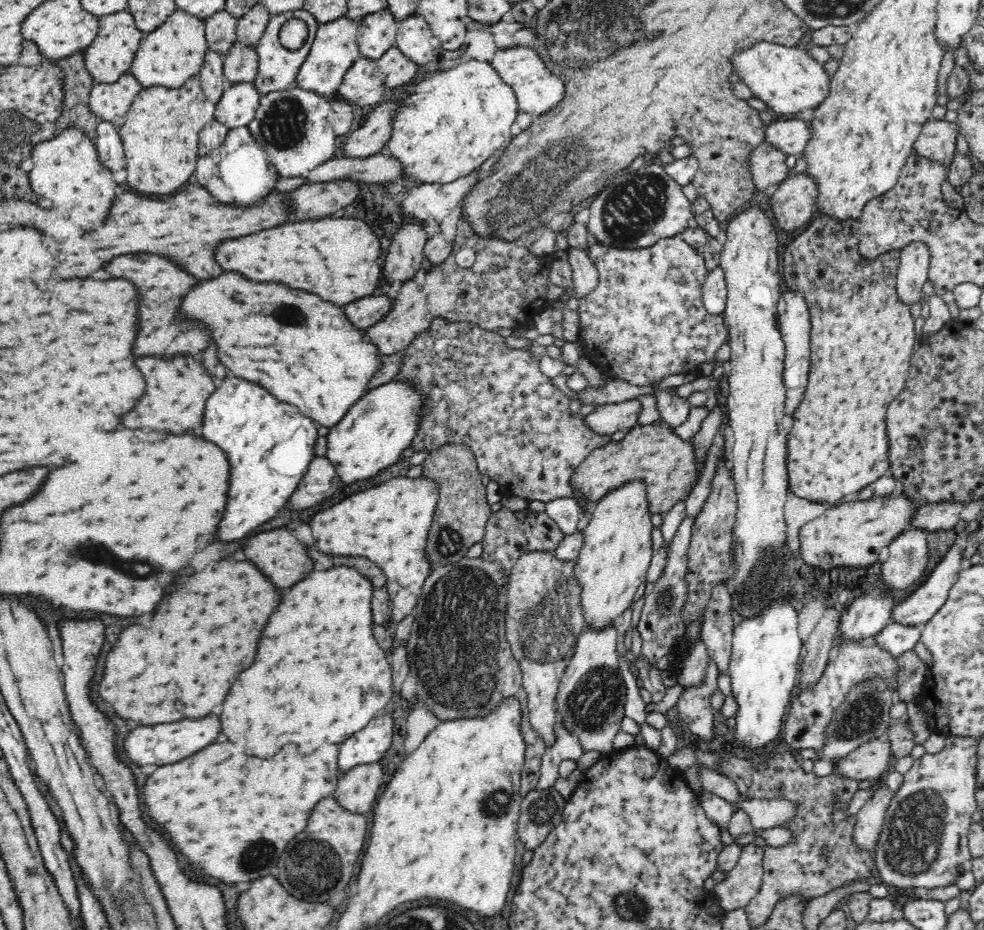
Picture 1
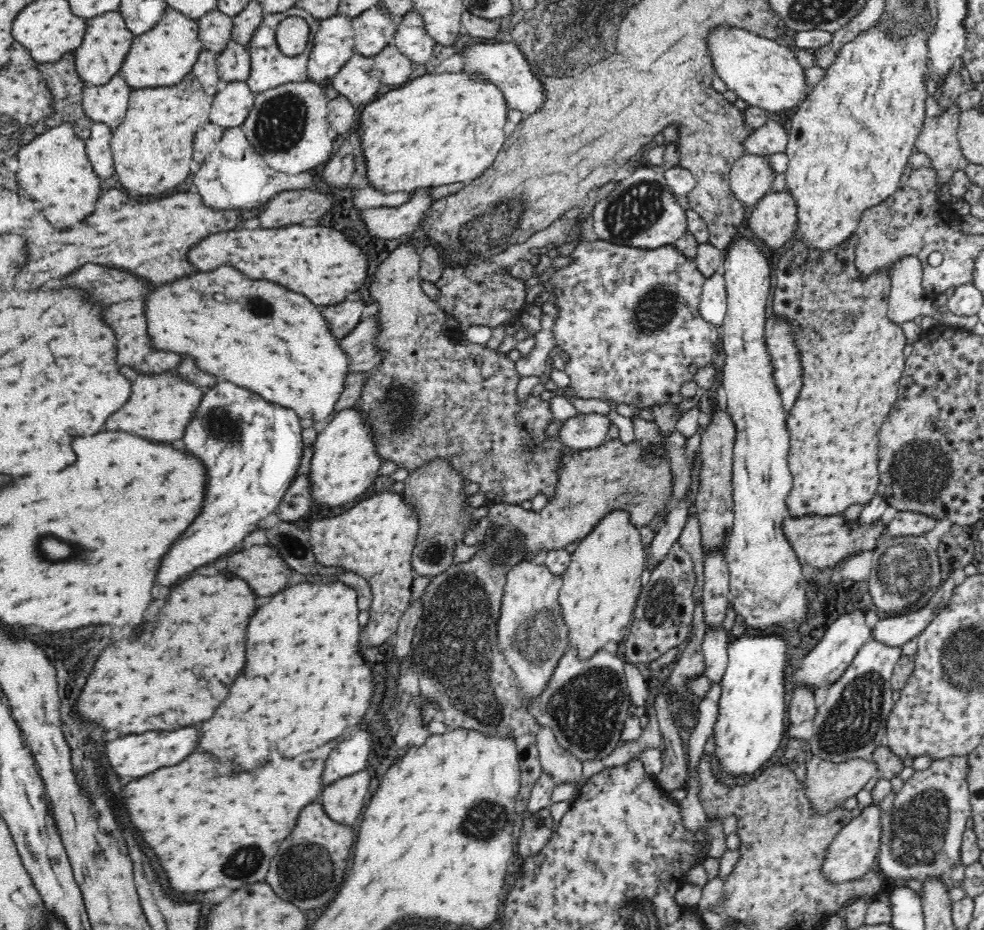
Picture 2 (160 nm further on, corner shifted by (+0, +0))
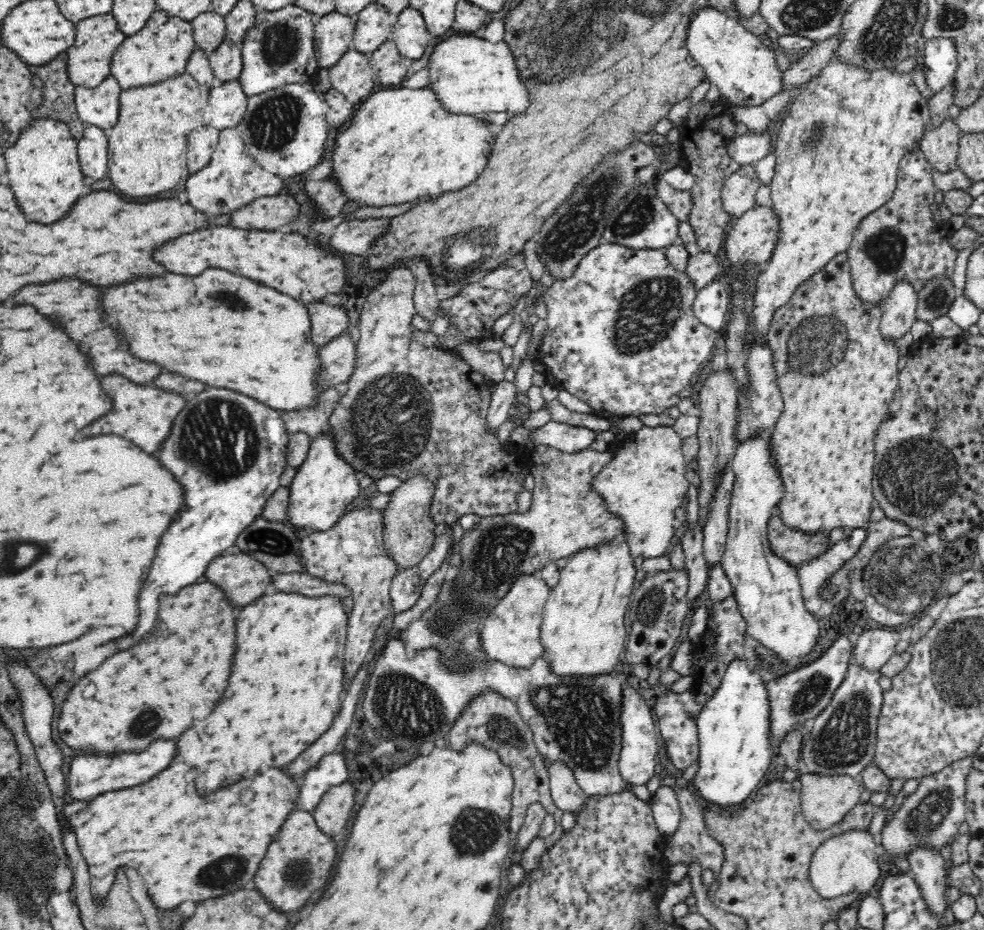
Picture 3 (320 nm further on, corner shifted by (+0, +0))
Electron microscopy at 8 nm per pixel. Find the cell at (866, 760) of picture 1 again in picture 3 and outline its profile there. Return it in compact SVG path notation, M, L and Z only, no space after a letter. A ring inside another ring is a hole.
M808 773L799 776L801 782L801 811L806 822L816 830L828 830L840 822L848 812L860 803L864 791L858 778L850 776L814 775Z

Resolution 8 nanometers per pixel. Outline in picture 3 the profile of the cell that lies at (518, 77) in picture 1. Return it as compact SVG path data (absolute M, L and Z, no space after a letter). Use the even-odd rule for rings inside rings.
M455 32L434 47L425 67L429 73L430 88L443 110L451 114L478 116L506 112L522 114L530 107L526 86L521 82L514 56L503 41L486 42L474 35Z

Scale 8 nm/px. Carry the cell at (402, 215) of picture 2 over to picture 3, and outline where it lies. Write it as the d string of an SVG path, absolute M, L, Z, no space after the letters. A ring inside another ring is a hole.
M369 218L367 220L342 221L334 229L334 236L330 236L330 250L334 250L338 256L344 254L345 258L350 255L364 256L368 246L384 234L390 226L388 218Z

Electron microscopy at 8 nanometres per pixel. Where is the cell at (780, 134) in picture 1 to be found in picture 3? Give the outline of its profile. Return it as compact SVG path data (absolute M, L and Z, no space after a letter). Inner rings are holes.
M768 131L736 135L726 146L726 153L730 155L730 159L740 165L754 164L770 152L772 152L772 140Z

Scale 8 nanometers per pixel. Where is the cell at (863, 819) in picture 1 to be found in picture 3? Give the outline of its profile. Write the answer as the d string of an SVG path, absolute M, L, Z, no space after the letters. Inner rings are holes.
M867 830L848 831L825 840L814 852L809 866L809 879L814 891L824 899L852 893L867 896L880 878L882 870L878 857L881 854L883 847L874 843L874 838Z

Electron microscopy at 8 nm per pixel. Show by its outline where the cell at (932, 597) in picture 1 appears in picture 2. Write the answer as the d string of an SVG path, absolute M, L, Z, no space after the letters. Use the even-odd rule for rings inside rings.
M936 599L910 614L902 612L880 619L871 630L870 638L886 647L901 647L909 640L916 639L933 619L934 604L936 604Z

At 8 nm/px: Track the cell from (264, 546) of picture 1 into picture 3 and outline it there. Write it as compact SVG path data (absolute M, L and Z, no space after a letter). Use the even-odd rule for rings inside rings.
M248 554L214 558L206 568L206 582L218 586L232 606L250 604L271 584L268 569Z

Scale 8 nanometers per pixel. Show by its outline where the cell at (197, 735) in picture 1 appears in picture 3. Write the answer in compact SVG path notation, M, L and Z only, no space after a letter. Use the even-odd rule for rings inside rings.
M158 740L158 742L152 742L152 746L140 754L121 754L114 756L114 758L106 755L75 754L68 768L67 794L73 801L86 802L88 798L94 798L104 792L122 790L122 788L136 786L140 782L148 782L154 774L162 772L170 764L170 760L174 758L174 752L176 752L174 740Z

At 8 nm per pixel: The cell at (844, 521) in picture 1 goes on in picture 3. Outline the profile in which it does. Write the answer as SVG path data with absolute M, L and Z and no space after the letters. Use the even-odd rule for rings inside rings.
M778 513L768 522L767 538L771 552L794 566L824 555L829 550L828 534L803 534L798 530L789 530Z

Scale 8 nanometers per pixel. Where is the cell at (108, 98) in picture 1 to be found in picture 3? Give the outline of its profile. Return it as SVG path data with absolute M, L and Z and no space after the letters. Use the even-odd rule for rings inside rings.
M111 76L96 88L76 86L74 105L79 120L86 125L98 126L105 131L118 123L118 96L120 86Z

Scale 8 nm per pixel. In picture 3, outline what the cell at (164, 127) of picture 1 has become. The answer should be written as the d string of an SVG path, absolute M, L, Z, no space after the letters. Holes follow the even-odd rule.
M180 74L176 78L168 78L166 82L158 82L154 86L140 86L132 90L122 90L120 94L120 116L116 126L107 130L109 142L110 162L108 172L112 184L118 188L118 192L142 198L142 196L154 196L160 192L166 192L174 188L184 176L188 176L186 168L186 136L202 124L200 112L206 100L202 98L202 92L194 78L190 74Z

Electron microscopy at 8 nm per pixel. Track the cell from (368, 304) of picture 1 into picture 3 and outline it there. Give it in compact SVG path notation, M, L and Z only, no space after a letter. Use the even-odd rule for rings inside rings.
M316 301L316 304L308 304L308 314L312 318L310 341L316 346L324 346L349 328L348 314L338 305L330 306Z

